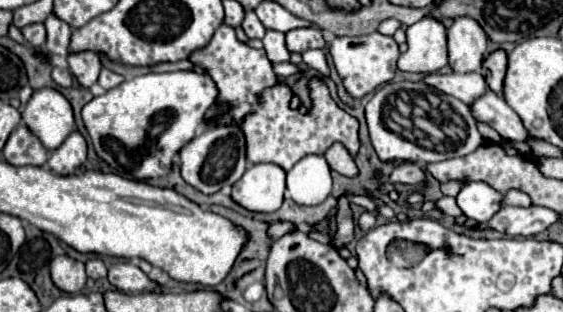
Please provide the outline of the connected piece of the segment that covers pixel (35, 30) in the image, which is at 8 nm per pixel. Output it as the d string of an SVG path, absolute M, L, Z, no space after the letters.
M43 24L25 26L21 32L23 32L25 40L27 40L31 46L35 46L35 48L41 48L41 46L45 44L45 40L47 40L47 30L45 30Z

